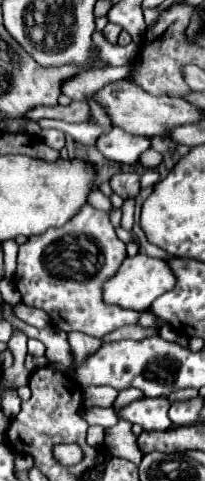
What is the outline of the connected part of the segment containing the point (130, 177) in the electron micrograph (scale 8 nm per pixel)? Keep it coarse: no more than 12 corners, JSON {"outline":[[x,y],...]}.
{"outline":[[117,172],[109,180],[115,194],[135,198],[139,174]]}

